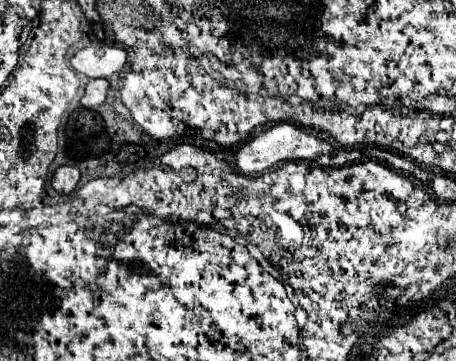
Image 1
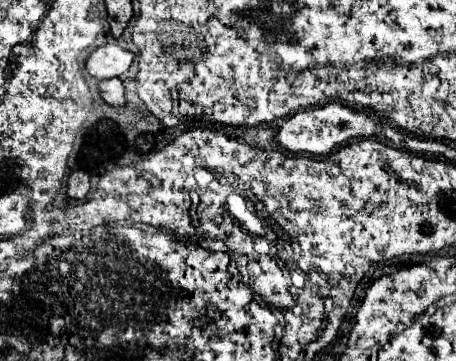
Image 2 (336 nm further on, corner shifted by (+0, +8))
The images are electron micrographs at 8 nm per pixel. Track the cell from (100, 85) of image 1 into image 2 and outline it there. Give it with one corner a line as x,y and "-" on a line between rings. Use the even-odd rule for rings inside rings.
120,78
102,80
102,82
100,82
100,92
102,92
102,98
104,98
110,106
124,106
124,104
126,104
124,84
122,84

